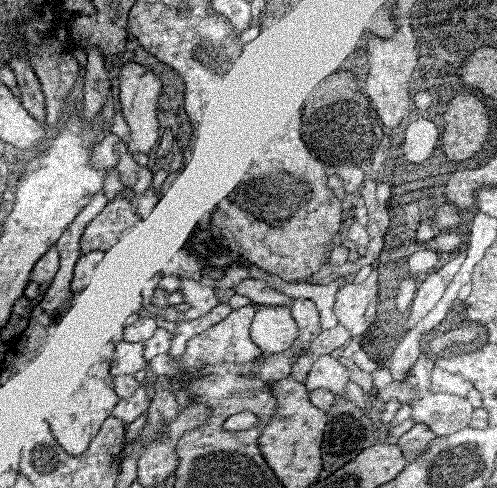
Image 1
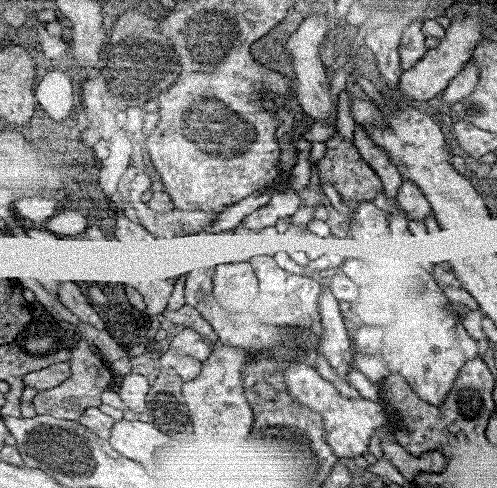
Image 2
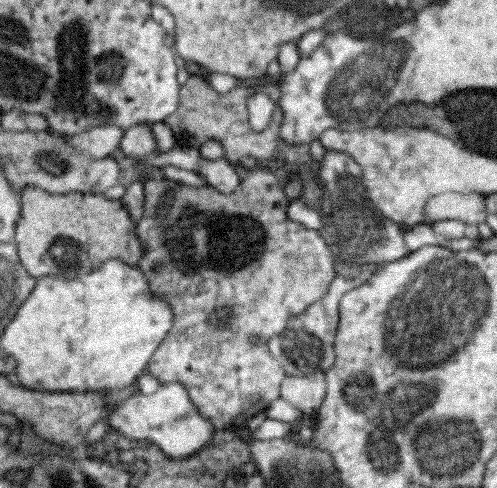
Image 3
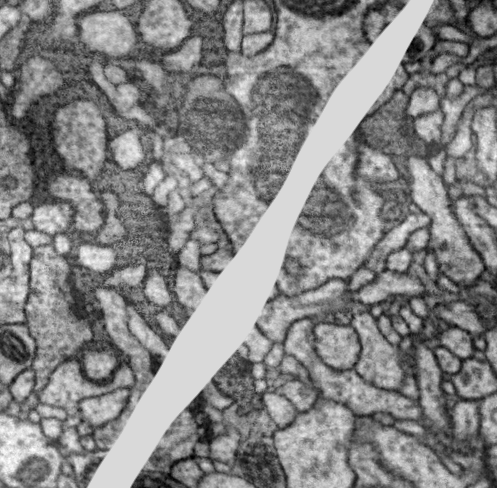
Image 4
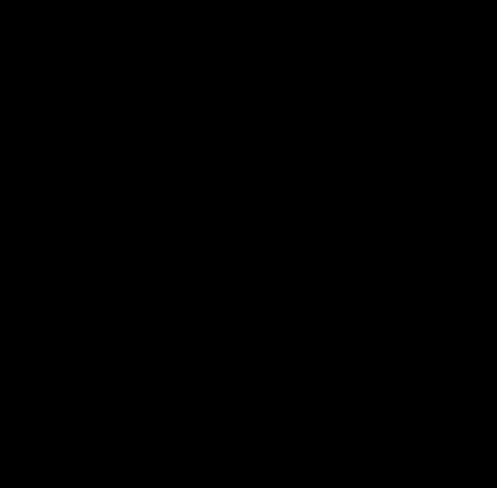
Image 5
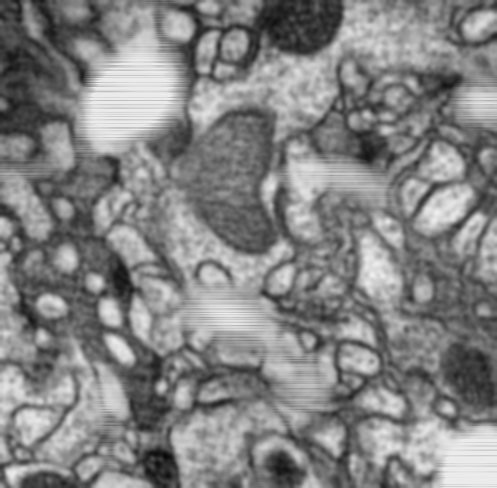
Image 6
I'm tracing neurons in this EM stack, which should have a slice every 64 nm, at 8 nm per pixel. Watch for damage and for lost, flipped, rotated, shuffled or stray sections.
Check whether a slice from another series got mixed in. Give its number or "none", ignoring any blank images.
3

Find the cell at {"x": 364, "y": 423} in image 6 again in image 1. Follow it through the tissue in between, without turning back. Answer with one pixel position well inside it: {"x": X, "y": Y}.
{"x": 76, "y": 396}

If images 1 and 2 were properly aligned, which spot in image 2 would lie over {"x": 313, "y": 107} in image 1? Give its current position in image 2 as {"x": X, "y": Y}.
{"x": 170, "y": 42}

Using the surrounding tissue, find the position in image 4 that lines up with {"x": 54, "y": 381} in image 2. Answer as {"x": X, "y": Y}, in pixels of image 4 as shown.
{"x": 115, "y": 409}

